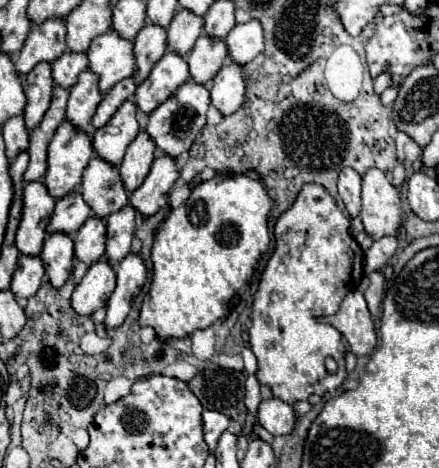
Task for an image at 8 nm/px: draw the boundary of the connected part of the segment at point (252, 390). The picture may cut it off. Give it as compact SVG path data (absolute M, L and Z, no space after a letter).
M256 376L246 378L246 398L244 398L244 402L246 402L246 408L252 414L256 414L256 408L260 404L260 384L258 384Z

